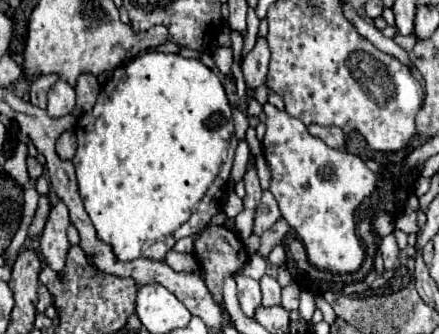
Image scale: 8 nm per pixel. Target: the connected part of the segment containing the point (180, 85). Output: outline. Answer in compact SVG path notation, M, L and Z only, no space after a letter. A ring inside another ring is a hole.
M147 52L129 64L115 68L113 76L99 92L97 104L93 106L93 118L95 122L87 132L77 132L79 146L73 164L77 170L79 194L97 230L97 238L109 244L115 258L121 262L135 258L163 262L165 254L173 250L177 240L185 238L185 234L199 234L199 230L183 230L187 220L197 218L195 222L199 224L195 226L205 228L221 206L219 198L223 196L227 178L223 176L217 180L217 176L221 174L221 164L227 156L227 142L231 144L229 138L233 134L231 108L223 84L219 76L199 60L181 58L179 54ZM215 182L219 190L211 196L207 192Z

